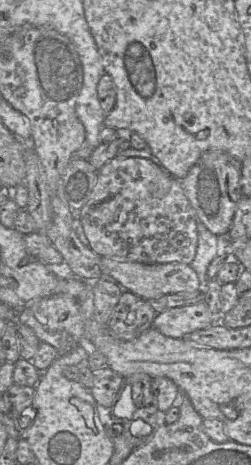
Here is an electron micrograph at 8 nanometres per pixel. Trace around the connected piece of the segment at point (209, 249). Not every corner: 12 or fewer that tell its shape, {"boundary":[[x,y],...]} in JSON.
{"boundary":[[197,222],[198,243],[191,267],[200,287],[207,287],[207,269],[223,249],[222,238]]}

